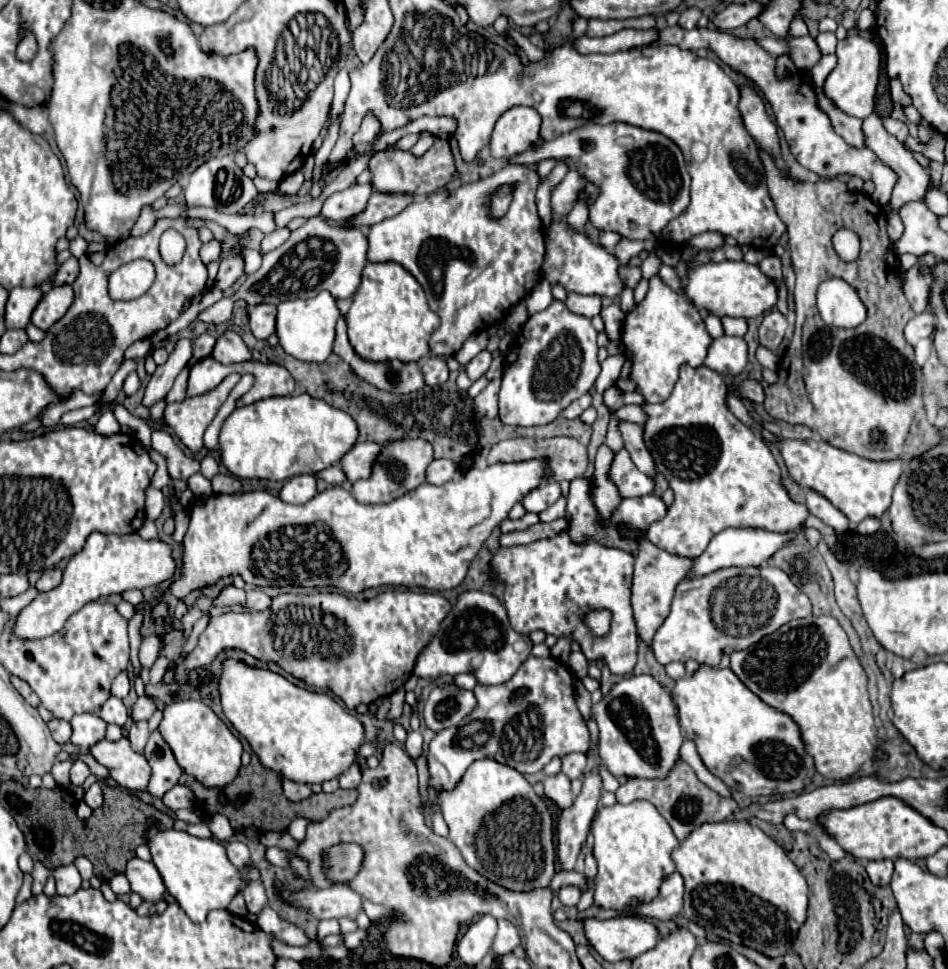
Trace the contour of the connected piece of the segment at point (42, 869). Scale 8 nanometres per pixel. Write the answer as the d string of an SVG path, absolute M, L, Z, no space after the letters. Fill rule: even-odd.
M36 862L36 864L34 864L34 870L32 870L32 876L34 876L32 894L38 896L38 894L42 894L42 888L44 888L44 884L46 884L46 878L50 876L50 870L48 870L42 862Z

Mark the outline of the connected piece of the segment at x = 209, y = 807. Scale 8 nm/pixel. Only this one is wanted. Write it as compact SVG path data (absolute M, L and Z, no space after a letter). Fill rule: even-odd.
M252 754L252 762L244 768L240 768L240 774L236 776L236 780L230 784L230 786L224 786L224 788L204 788L198 780L194 780L192 776L188 774L182 774L180 776L180 784L188 786L192 792L194 792L194 798L196 798L196 810L198 812L208 812L208 814L224 814L230 824L234 828L238 826L250 826L254 824L260 832L270 832L270 830L276 830L276 832L284 832L288 828L288 824L294 820L294 818L306 818L310 822L318 822L318 820L324 820L334 808L342 808L342 806L348 806L348 804L354 804L356 802L356 796L358 792L356 790L336 790L334 794L312 794L310 798L306 800L300 800L300 802L292 802L288 800L284 794L282 794L282 784L280 784L280 776L268 768L264 768L260 764L260 760Z

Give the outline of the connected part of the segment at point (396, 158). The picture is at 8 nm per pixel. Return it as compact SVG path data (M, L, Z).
M438 138L434 142L434 146L422 158L414 158L410 152L386 148L372 156L370 168L374 172L374 180L372 180L374 190L378 190L378 192L410 192L414 196L428 196L428 194L436 192L438 188L442 188L444 184L448 184L456 176L454 158L452 158L450 144L446 138Z

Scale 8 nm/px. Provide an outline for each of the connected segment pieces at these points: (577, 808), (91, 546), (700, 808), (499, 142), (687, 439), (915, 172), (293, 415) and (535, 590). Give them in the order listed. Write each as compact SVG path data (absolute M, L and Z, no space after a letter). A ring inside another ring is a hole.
M598 774L584 776L582 792L576 796L570 808L562 810L558 820L558 858L562 870L572 870L576 858L586 842L590 822L600 802L602 780Z
M92 532L82 548L82 552L74 554L64 570L62 584L50 592L42 592L36 600L32 600L18 616L14 624L16 636L22 640L38 640L56 634L64 622L78 612L84 604L98 600L102 596L120 594L124 590L144 590L148 586L156 586L174 576L176 560L172 556L172 546L160 538L144 540L136 532L126 536L116 534L100 534Z
M678 760L676 768L672 768L672 772L668 772L664 780L632 780L630 778L626 784L620 784L620 788L616 790L616 800L620 804L630 804L634 800L652 802L656 810L664 816L664 820L670 824L678 840L684 840L692 830L700 828L702 824L724 822L738 810L738 804L734 798L724 798L712 788L708 788L706 784L702 784L696 778L694 770L684 760Z
M514 106L506 110L496 122L490 136L490 150L494 158L510 158L526 152L538 142L540 114L530 106Z
M682 366L680 378L670 398L662 404L642 406L648 414L648 422L644 424L646 446L654 456L656 470L666 476L676 496L674 504L668 508L668 514L648 528L648 540L668 554L698 558L706 550L710 538L726 528L762 528L768 532L788 532L802 526L802 522L808 518L806 504L792 502L784 490L780 482L780 468L770 448L726 408L726 394L728 390L724 378L718 372Z
M872 114L864 120L864 126L862 126L864 134L866 134L866 146L880 158L882 164L888 164L888 168L892 168L896 174L898 174L898 182L896 182L891 199L885 206L887 214L892 212L898 212L898 208L901 208L906 202L912 202L912 200L922 200L922 196L926 194L928 190L928 184L930 184L930 174L916 162L914 154L904 146L900 144L892 134L888 134L888 130L884 128L882 120L878 114Z
M308 394L298 396L272 396L258 400L248 406L236 408L222 424L218 444L220 444L220 458L226 470L238 478L266 478L266 480L288 480L296 474L314 474L322 468L328 468L356 444L358 428L352 416L324 404L324 400L316 400Z
M566 532L526 546L500 548L492 562L496 576L506 584L504 606L518 634L528 636L534 630L544 630L558 638L570 634L590 662L604 660L618 676L630 674L636 664L636 626L630 610L632 564L634 556L624 550L604 548L596 542L574 544ZM590 610L612 612L612 624L606 636L592 636L586 622L582 622Z

